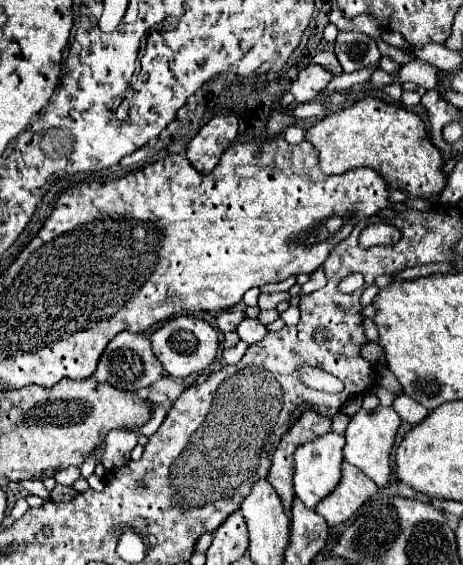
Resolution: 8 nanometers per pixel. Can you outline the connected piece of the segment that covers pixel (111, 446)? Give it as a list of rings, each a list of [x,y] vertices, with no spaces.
[[[111,430],[105,438],[105,452],[101,456],[107,472],[125,466],[131,460],[131,450],[137,444],[135,430]]]

